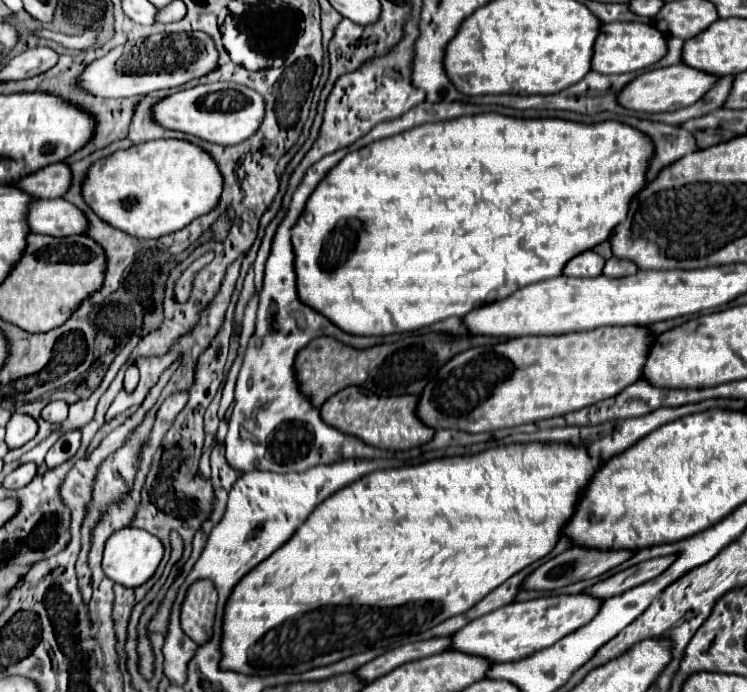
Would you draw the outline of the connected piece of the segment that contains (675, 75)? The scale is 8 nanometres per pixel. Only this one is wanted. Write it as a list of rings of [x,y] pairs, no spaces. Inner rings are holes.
[[[684,63],[672,65],[672,67],[662,67],[662,69],[652,69],[636,77],[630,85],[626,85],[618,97],[620,105],[634,109],[634,111],[646,111],[646,113],[662,113],[662,111],[678,111],[682,107],[694,105],[698,99],[702,99],[716,83],[720,77],[712,73],[704,73],[698,69],[692,69]]]

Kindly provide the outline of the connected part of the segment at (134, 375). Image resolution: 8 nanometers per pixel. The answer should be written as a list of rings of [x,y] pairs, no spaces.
[[[130,365],[126,369],[126,379],[124,379],[126,393],[132,393],[136,389],[136,385],[138,385],[138,369],[136,369],[136,365]]]

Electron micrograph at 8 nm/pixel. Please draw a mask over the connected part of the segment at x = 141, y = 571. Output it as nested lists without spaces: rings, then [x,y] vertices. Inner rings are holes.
[[[126,527],[116,531],[108,541],[104,549],[104,559],[102,559],[102,569],[106,577],[110,577],[114,583],[120,583],[128,589],[144,585],[158,569],[160,561],[164,557],[164,547],[158,537],[150,535],[148,531],[140,531],[136,527]]]

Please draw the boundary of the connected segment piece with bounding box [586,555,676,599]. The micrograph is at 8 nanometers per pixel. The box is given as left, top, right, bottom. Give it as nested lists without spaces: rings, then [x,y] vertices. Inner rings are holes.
[[[666,555],[666,557],[658,557],[658,559],[650,559],[644,563],[638,563],[626,571],[616,573],[614,577],[600,581],[596,585],[592,585],[590,589],[586,589],[586,593],[598,597],[598,599],[608,599],[614,595],[620,595],[636,585],[642,585],[654,577],[658,577],[660,573],[664,573],[664,569],[668,569],[672,563],[676,561],[676,555]]]

